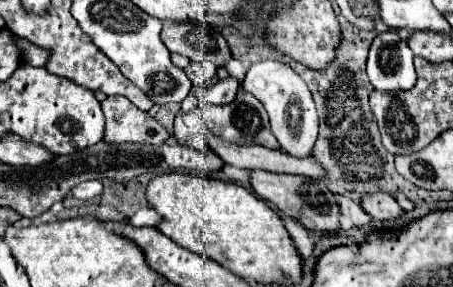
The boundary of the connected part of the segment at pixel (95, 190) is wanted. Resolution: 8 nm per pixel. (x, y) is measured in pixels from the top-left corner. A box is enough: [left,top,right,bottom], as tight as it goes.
[69,182,107,200]

